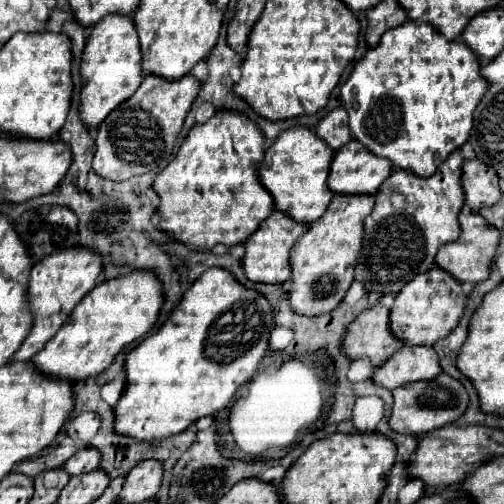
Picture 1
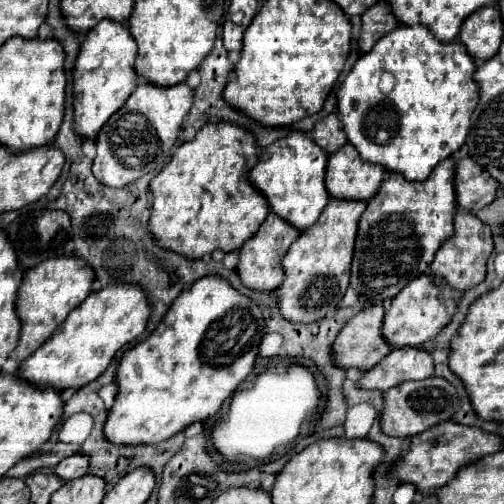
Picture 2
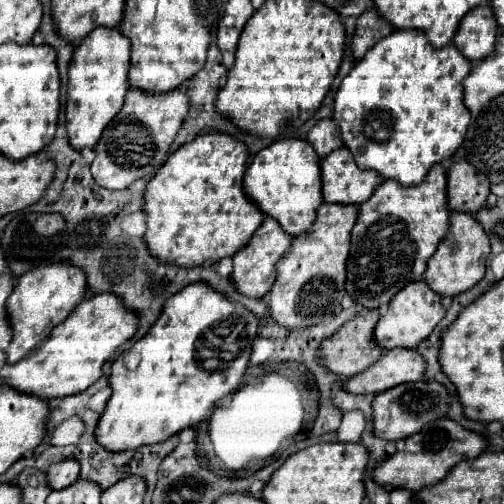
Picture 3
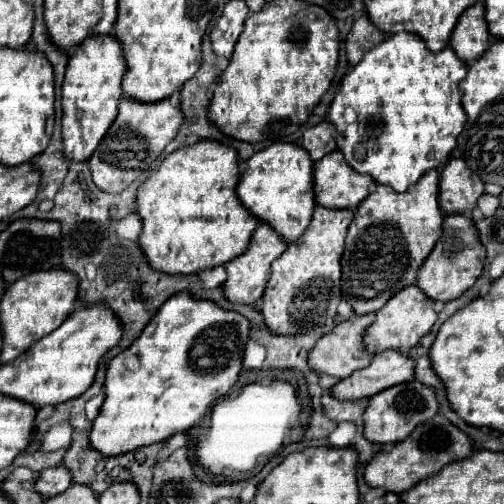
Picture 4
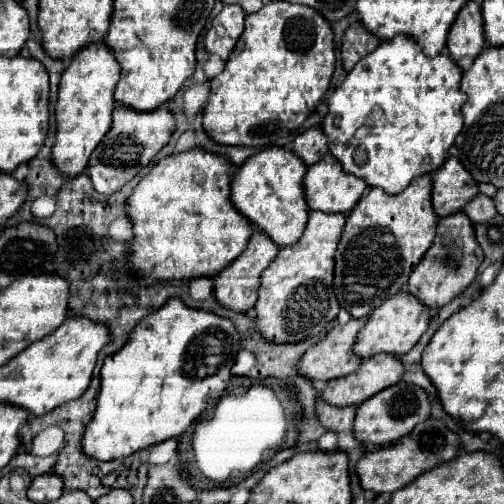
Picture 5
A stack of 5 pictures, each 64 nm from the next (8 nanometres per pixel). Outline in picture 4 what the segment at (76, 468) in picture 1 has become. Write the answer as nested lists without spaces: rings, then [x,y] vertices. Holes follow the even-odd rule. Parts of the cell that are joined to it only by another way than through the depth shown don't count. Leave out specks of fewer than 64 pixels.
[[[60,464],[54,468],[46,468],[38,474],[36,492],[40,492],[44,498],[50,498],[64,492],[70,484],[72,484],[72,472]]]

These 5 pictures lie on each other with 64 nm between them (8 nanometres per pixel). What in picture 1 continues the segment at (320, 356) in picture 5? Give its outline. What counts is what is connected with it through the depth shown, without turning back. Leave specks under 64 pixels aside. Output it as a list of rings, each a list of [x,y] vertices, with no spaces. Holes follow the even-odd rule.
[[[374,304],[362,312],[356,322],[348,326],[344,336],[344,352],[356,358],[370,358],[374,366],[382,366],[394,352],[404,346],[400,338],[390,328],[390,308],[384,304]]]

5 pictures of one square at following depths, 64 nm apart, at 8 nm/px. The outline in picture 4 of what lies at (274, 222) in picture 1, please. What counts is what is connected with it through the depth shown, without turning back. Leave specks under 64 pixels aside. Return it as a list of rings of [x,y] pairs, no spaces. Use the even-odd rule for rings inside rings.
[[[262,222],[256,228],[246,252],[242,252],[234,260],[226,262],[226,272],[228,272],[228,278],[224,282],[226,298],[230,298],[232,302],[238,302],[238,304],[256,304],[262,298],[262,294],[264,294],[264,286],[268,284],[270,264],[286,250],[286,246],[288,244],[284,242],[284,238],[270,224]]]

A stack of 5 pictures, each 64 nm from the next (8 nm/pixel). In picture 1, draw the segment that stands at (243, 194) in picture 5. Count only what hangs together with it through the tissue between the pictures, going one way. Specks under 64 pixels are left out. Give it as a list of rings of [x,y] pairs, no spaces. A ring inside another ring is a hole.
[[[294,126],[284,130],[274,144],[266,150],[266,156],[258,168],[260,182],[274,196],[276,208],[288,212],[294,220],[314,222],[318,220],[332,202],[334,192],[328,188],[328,172],[334,158],[334,150],[324,144],[308,126]]]

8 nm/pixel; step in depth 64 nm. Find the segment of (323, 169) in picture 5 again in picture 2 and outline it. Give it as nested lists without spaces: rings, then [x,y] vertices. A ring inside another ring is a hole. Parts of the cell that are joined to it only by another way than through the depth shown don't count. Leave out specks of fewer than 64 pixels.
[[[344,144],[328,158],[326,188],[334,198],[370,200],[384,178],[386,168],[362,160],[352,144]]]

